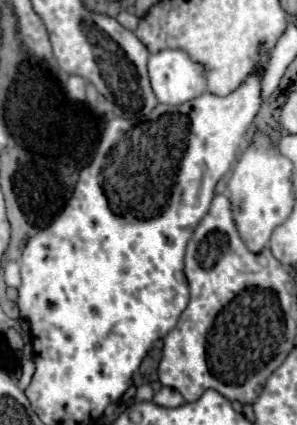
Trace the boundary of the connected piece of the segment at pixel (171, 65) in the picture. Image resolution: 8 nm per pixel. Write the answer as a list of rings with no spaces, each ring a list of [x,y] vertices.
[[[164,49],[150,55],[148,73],[158,103],[182,105],[206,93],[204,65],[192,61],[184,49]]]

